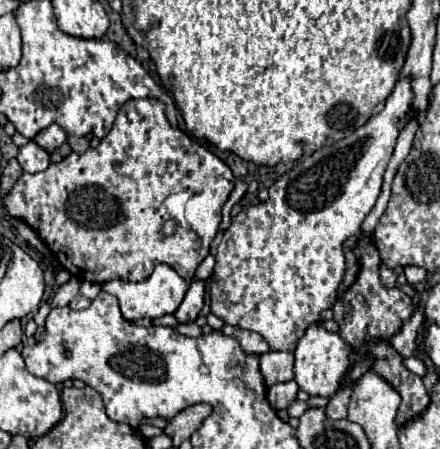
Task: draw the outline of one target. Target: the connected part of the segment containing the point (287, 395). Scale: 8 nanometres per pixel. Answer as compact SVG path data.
M291 380L289 384L283 382L283 384L271 386L267 390L267 398L269 398L269 402L271 402L271 406L275 410L283 410L283 408L287 408L297 398L297 392L299 392L299 386L297 386L295 380Z

